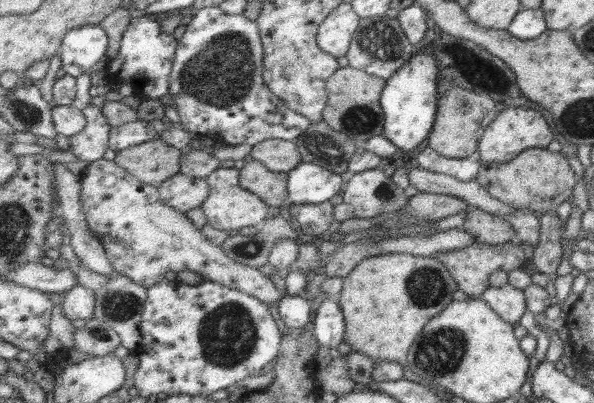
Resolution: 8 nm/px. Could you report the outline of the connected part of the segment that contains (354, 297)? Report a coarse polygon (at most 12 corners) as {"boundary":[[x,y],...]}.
{"boundary":[[432,256],[363,259],[336,298],[344,341],[405,364],[453,302]]}

